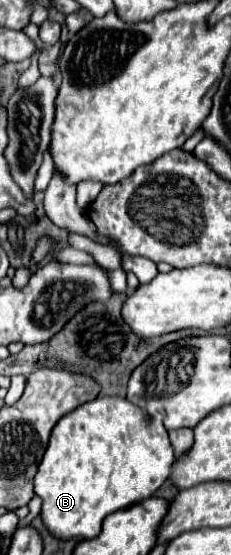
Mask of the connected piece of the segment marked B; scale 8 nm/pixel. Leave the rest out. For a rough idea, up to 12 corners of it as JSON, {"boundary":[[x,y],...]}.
{"boundary":[[98,396],[52,428],[34,476],[58,538],[152,496],[160,418]]}

